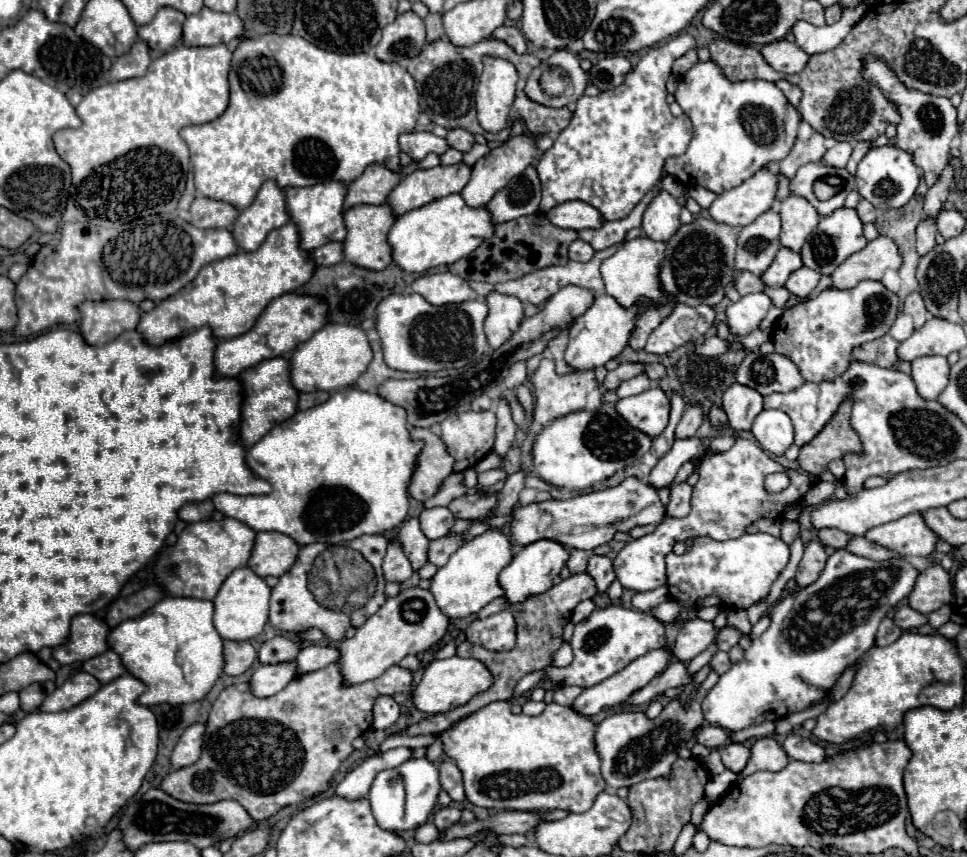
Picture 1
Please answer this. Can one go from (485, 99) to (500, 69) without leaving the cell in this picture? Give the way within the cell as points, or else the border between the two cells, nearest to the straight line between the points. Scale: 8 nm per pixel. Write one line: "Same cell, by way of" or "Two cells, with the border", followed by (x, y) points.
Same cell, by way of (485, 100), (492, 107)

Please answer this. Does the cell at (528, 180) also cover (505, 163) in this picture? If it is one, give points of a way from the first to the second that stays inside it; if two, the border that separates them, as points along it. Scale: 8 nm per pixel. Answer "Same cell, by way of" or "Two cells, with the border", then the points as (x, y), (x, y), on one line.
Two cells, with the border (486, 207), (486, 204), (496, 195), (496, 192), (504, 188), (512, 178), (520, 176), (528, 166), (535, 164)

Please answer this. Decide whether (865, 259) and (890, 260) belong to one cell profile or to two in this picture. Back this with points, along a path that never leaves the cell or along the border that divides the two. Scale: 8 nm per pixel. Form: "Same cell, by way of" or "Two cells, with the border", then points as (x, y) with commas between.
Same cell, by way of (878, 252)

